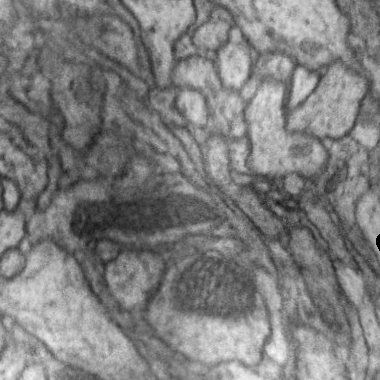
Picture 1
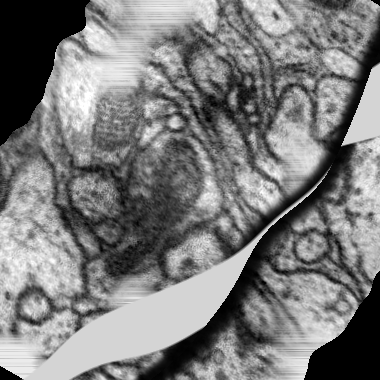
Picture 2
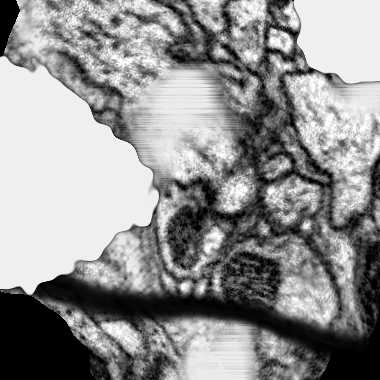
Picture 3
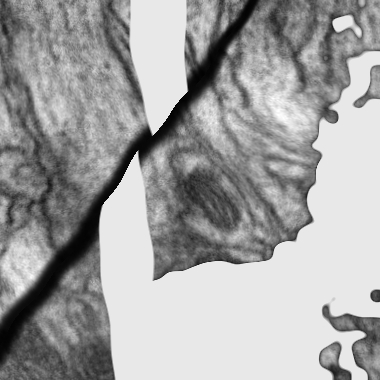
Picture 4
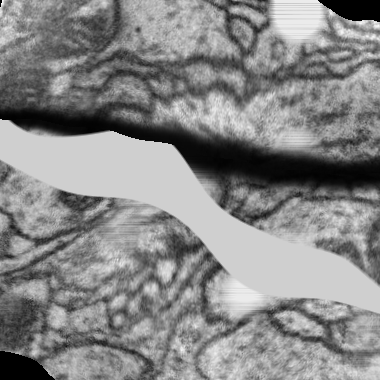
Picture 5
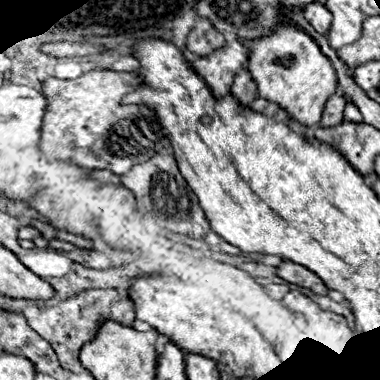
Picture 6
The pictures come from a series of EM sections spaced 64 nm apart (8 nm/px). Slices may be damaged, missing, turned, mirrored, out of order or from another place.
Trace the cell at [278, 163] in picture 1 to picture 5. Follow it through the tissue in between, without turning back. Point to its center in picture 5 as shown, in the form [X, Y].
[297, 228]

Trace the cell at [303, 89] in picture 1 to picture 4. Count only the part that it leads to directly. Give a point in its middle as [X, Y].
[311, 57]

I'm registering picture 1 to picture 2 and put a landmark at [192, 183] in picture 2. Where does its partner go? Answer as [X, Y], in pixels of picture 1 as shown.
[191, 201]

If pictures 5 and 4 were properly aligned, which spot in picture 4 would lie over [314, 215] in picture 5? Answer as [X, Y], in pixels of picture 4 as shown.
[253, 53]

